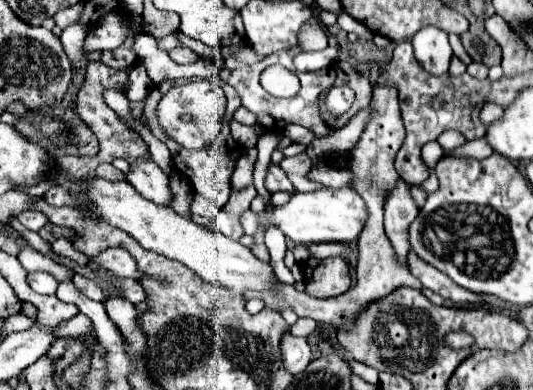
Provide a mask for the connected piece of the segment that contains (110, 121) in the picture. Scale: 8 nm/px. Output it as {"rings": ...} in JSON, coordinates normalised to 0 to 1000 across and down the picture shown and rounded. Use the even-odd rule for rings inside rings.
{"rings":[[[171,159],[163,169],[163,200],[144,241],[144,287],[148,297],[156,303],[156,313],[178,338],[186,369],[189,369],[189,390],[186,390],[186,415],[212,415],[216,405],[235,405],[238,415],[253,415],[261,405],[276,405],[280,400],[280,385],[276,385],[276,369],[268,364],[268,354],[253,338],[246,338],[223,303],[220,292],[197,267],[193,256],[193,226],[216,226],[223,236],[238,236],[242,226],[242,200],[238,200],[238,185],[235,179],[216,179],[216,174],[205,174],[189,159]]]}

